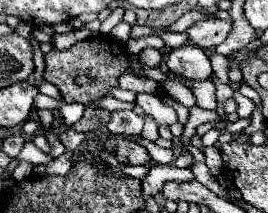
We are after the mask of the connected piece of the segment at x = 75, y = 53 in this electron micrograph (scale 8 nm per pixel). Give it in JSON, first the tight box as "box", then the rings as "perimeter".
{"box":[42,36,132,132],"perimeter":[[[112,36],[90,38],[84,42],[76,42],[68,50],[56,50],[54,48],[44,58],[46,58],[46,68],[44,68],[42,78],[46,82],[54,84],[66,102],[80,102],[86,106],[84,116],[76,124],[72,124],[70,128],[76,132],[106,130],[106,124],[110,120],[110,112],[96,108],[96,102],[104,96],[110,96],[110,90],[118,86],[118,78],[122,74],[126,74],[126,72],[132,74],[130,54],[126,52],[126,46],[122,46],[122,42],[114,40]]]}

